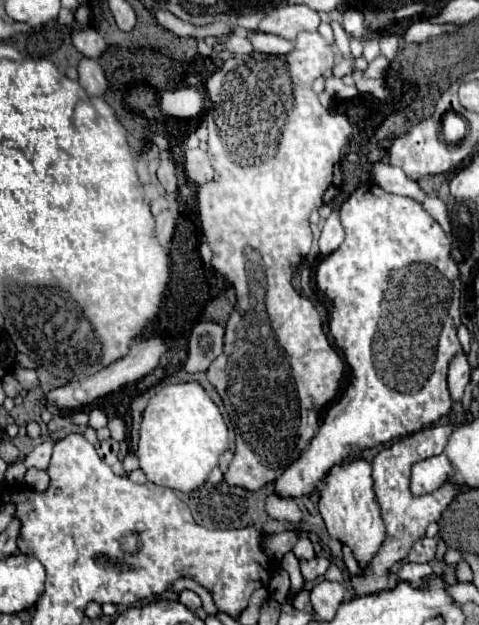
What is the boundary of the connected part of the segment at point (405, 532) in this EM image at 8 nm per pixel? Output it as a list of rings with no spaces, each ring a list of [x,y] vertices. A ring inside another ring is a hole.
[[[435,426],[435,428],[427,428],[421,430],[417,434],[411,434],[407,438],[397,440],[391,448],[381,450],[375,460],[373,460],[373,480],[375,480],[375,494],[377,500],[381,504],[381,514],[387,526],[387,538],[379,550],[379,554],[373,558],[373,562],[365,568],[365,574],[361,578],[351,578],[353,588],[359,592],[359,595],[375,594],[376,592],[392,589],[394,587],[388,585],[389,582],[389,568],[397,562],[407,558],[411,546],[419,540],[425,538],[425,530],[431,524],[431,520],[439,520],[441,512],[447,508],[447,504],[453,500],[453,496],[459,492],[457,486],[453,484],[443,484],[439,490],[435,490],[429,496],[411,496],[409,490],[409,472],[411,466],[417,460],[429,458],[439,454],[445,444],[449,434],[455,430],[455,426]]]

